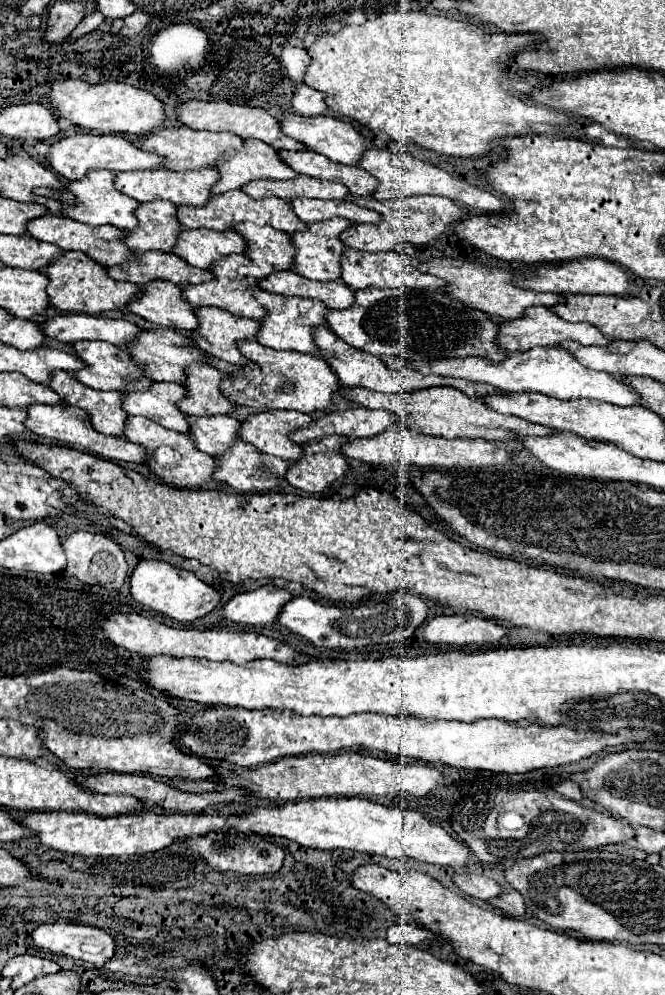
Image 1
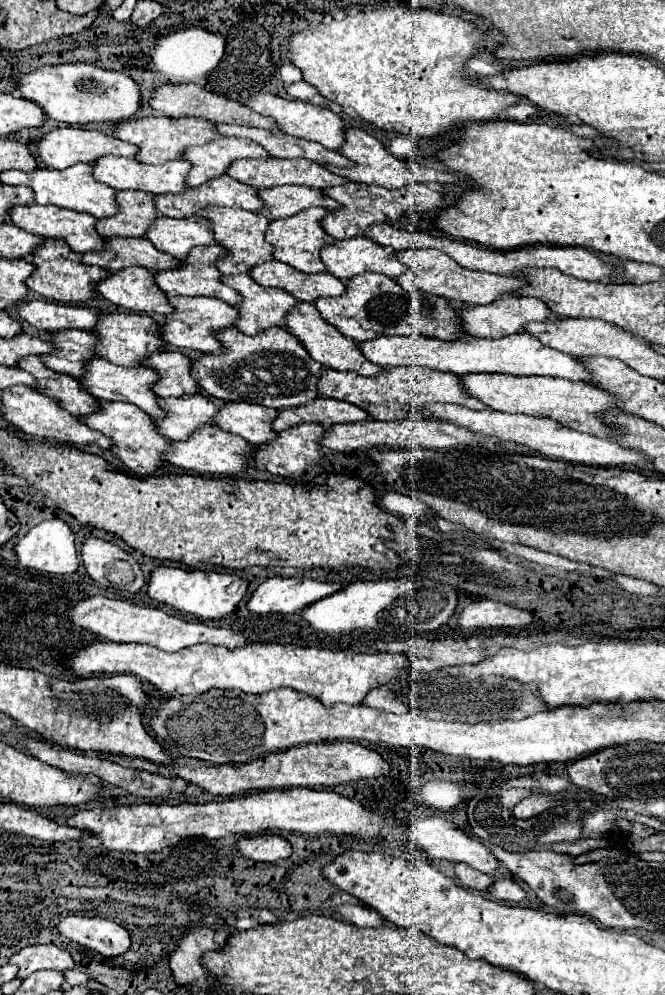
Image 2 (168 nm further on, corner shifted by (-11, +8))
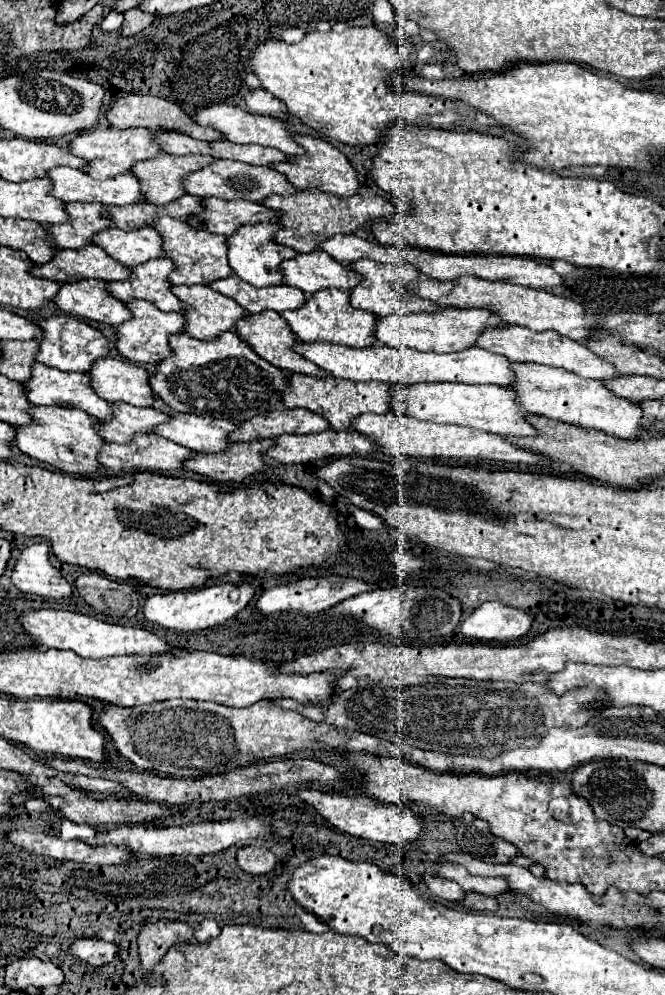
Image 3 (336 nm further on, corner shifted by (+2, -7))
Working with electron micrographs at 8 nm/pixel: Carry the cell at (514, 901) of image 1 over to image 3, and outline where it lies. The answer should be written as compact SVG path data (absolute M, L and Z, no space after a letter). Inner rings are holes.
M465 892L465 898L461 904L471 912L495 912L499 908L497 900L491 896L483 896L479 892Z

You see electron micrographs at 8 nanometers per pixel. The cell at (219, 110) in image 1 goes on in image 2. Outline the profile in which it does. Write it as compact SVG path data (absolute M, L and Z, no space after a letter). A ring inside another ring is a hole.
M182 83L182 85L162 85L160 89L156 89L154 97L150 99L152 109L158 115L166 115L166 117L202 117L214 123L234 123L234 125L246 125L246 127L260 127L260 129L268 129L268 131L278 131L278 125L274 119L264 117L260 113L254 113L248 105L232 101L228 97L216 95L200 85L192 85L192 83Z

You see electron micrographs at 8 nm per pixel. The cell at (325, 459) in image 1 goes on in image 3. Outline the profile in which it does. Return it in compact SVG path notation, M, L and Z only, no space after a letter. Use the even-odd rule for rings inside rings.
M273 440L233 442L229 448L217 454L197 452L183 462L185 470L207 476L217 482L243 482L247 476L263 470L263 452L273 446Z

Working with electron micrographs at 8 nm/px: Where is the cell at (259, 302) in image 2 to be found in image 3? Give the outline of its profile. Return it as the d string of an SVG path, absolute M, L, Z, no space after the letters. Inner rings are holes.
M175 286L171 292L187 304L183 332L199 340L215 340L221 332L235 330L237 320L247 316L235 300L213 292L209 286Z

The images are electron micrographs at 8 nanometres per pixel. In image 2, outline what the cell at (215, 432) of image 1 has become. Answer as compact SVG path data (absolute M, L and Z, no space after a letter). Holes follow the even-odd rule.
M204 395L196 397L176 397L176 399L158 399L168 415L158 421L162 435L168 435L174 441L186 441L202 425L214 425L218 407Z

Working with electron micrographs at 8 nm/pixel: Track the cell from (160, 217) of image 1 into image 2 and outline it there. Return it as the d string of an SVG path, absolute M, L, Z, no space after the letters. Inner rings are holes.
M118 191L118 205L122 205L122 213L118 213L118 217L98 221L98 233L102 233L104 237L144 237L146 231L152 227L152 221L158 217L154 199L156 195L152 193Z

